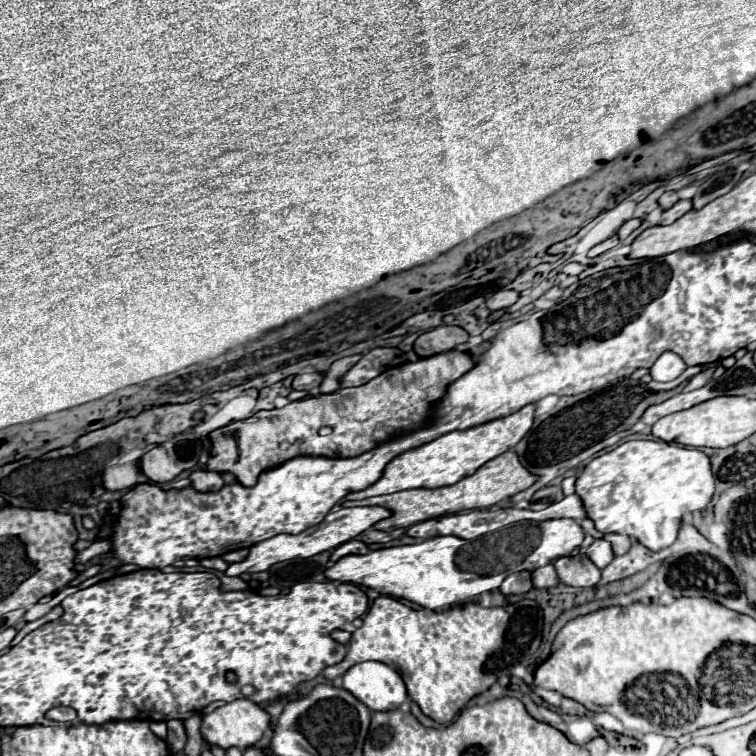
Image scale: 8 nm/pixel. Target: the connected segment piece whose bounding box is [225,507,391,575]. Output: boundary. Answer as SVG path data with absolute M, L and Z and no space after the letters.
M339 507L337 511L331 511L317 527L315 531L313 529L307 529L299 535L275 535L271 539L265 539L261 543L255 543L251 549L249 549L249 555L245 561L241 563L233 563L229 565L229 569L225 571L227 575L243 575L243 573L257 573L257 571L267 571L267 567L275 565L275 563L281 563L281 561L289 561L289 559L295 559L295 557L301 557L301 559L307 559L307 557L313 557L317 553L323 553L323 551L329 551L329 549L335 549L351 539L355 539L359 533L371 529L377 521L381 519L387 519L387 515L391 515L391 511L387 511L385 507L353 507L353 509L347 509L347 507Z

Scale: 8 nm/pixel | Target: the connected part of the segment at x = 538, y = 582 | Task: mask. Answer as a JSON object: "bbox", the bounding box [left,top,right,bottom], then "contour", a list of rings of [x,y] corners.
{"bbox":[533,563,559,589],"contour":[[[549,563],[545,567],[539,567],[533,571],[533,585],[537,589],[551,589],[559,585],[559,577],[555,573],[555,567]]]}

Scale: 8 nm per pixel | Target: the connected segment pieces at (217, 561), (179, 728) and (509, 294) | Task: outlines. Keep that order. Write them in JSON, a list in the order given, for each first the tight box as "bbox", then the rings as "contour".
[{"bbox":[199,557,228,572],"contour":[[[209,557],[199,560],[201,566],[207,569],[213,569],[224,572],[228,564],[221,557]]]},{"bbox":[167,721,185,753],"contour":[[[167,721],[169,727],[169,737],[167,737],[167,745],[171,749],[171,753],[181,753],[185,747],[185,729],[183,729],[183,721]]]},{"bbox":[487,289,519,311],"contour":[[[501,289],[497,291],[493,297],[487,299],[487,307],[491,311],[499,311],[499,309],[509,309],[515,301],[519,299],[519,293],[517,291],[507,291],[507,289]]]}]

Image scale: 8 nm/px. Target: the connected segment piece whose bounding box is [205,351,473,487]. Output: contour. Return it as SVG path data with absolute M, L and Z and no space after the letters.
M447 351L419 359L417 363L387 369L361 387L307 397L293 401L283 409L259 411L249 419L233 421L227 427L209 433L211 453L205 469L231 473L237 483L253 487L263 471L279 467L279 463L299 455L357 457L379 443L389 441L397 433L421 427L423 421L429 419L429 405L441 399L445 389L471 367L473 361L467 353Z

